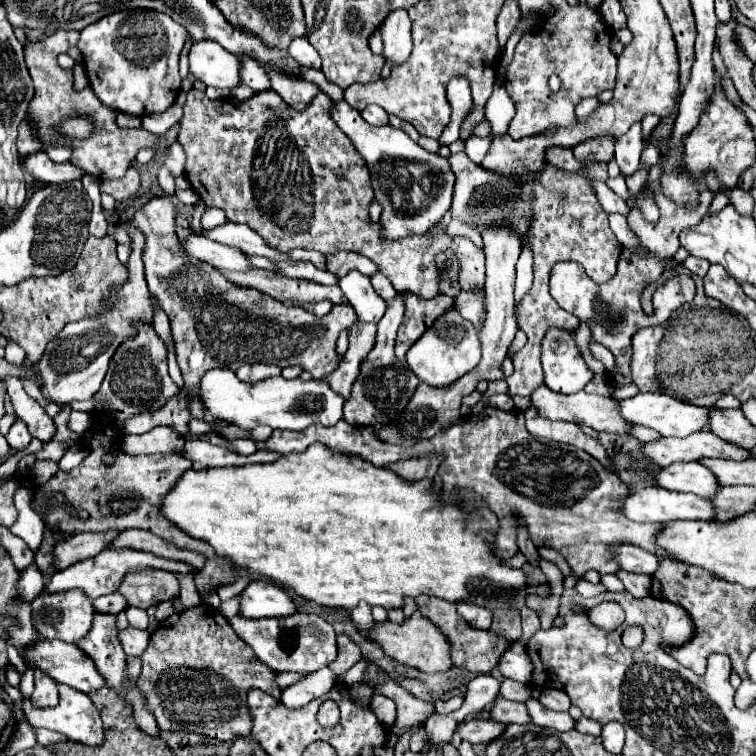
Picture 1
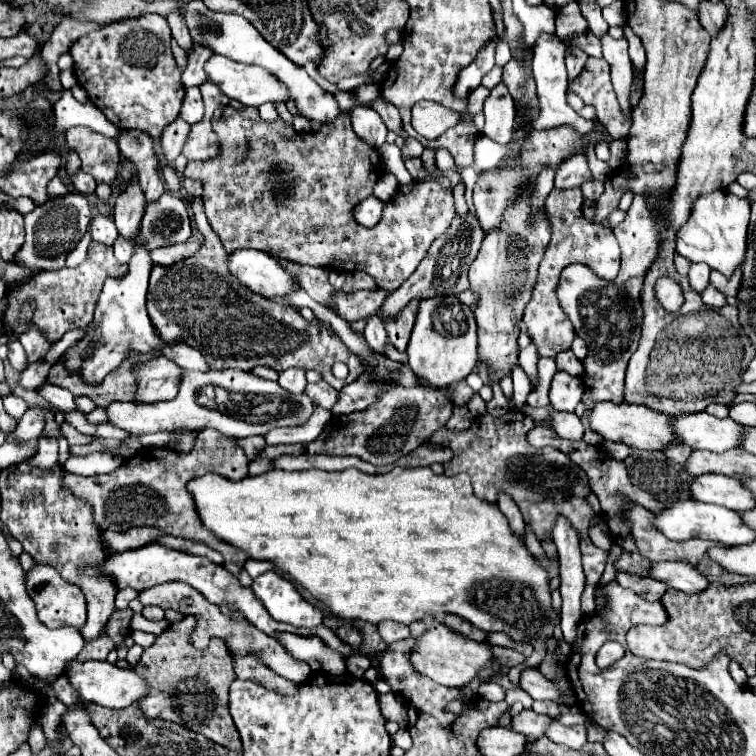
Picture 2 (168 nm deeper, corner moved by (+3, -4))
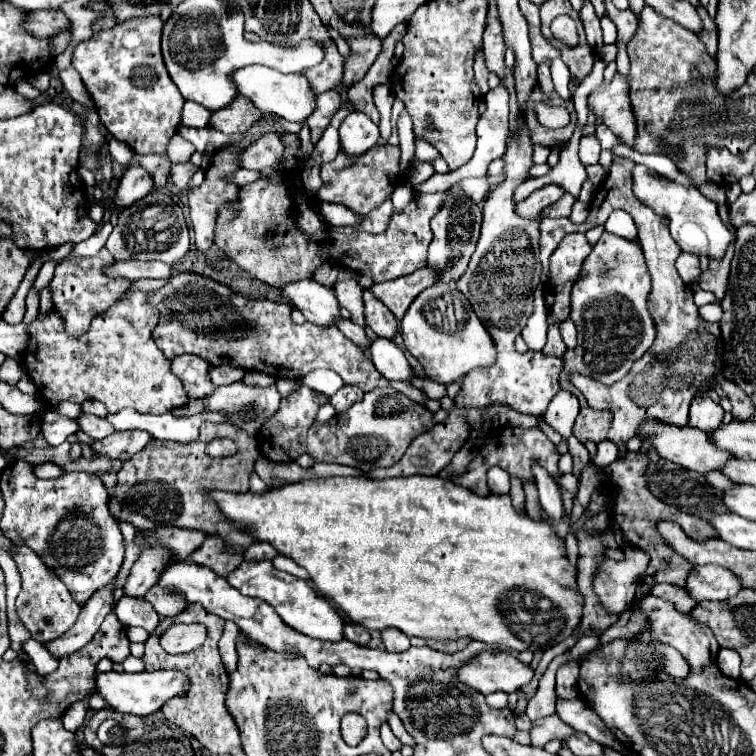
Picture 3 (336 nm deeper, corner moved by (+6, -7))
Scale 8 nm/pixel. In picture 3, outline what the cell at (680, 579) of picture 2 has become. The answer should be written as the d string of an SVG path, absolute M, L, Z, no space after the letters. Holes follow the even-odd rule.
M715 564L697 566L687 578L687 592L699 602L727 600L737 596L739 590L743 590L741 580L731 570Z

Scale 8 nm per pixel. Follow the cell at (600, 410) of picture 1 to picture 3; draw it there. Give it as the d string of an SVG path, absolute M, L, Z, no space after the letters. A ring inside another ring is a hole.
M649 420L647 424L643 424L639 436L645 440L645 438L651 438L653 440L653 448L657 450L657 454L665 460L671 460L687 470L695 470L695 472L711 472L711 470L721 470L731 458L733 454L727 452L727 450L721 450L717 448L713 442L711 442L711 436L707 432L701 432L697 428L689 428L689 426L683 426L683 428L677 428L677 426L669 426L669 424L657 424L655 420Z

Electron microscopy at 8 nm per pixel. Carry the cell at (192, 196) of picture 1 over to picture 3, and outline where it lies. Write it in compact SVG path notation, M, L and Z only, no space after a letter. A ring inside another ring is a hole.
M159 16L129 18L111 30L99 30L91 40L81 42L73 52L73 66L81 74L103 126L111 132L111 136L125 142L137 154L165 152L169 140L181 124L181 110L185 100L179 96L179 90L167 76L167 68L161 56L161 28L163 20Z

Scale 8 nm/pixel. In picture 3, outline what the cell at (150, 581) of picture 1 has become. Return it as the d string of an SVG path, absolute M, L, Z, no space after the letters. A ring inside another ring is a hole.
M176 624L161 635L160 644L169 654L181 654L181 652L191 652L203 646L205 636L207 632L202 624Z

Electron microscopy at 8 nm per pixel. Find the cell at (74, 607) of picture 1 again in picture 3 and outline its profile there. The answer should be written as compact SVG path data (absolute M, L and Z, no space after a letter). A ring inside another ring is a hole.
M15 544L9 554L17 562L17 568L21 574L21 592L17 596L19 620L29 630L31 638L41 642L41 644L47 644L51 640L61 638L75 624L75 620L81 612L81 604L75 602L71 592L67 592L67 586L55 576L55 572L51 572L43 564L43 560L35 552L31 552L31 548Z

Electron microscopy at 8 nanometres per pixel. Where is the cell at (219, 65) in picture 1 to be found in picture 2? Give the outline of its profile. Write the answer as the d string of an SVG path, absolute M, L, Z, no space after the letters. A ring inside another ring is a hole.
M212 55L204 63L204 71L226 97L236 99L248 107L258 107L266 101L284 103L288 97L286 87L262 67L236 63L222 55Z

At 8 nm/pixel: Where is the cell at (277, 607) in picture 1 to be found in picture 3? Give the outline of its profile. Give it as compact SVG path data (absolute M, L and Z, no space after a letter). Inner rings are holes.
M271 560L243 562L239 568L235 568L227 576L227 582L233 588L237 588L243 596L259 598L259 600L271 604L275 608L275 612L281 616L281 620L285 624L289 624L293 630L297 630L309 638L317 638L317 640L327 640L327 642L343 640L345 620L341 618L341 614L325 598L321 598L305 580L277 570Z

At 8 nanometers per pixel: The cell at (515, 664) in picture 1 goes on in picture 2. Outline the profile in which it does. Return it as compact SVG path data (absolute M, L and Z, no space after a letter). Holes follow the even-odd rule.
M522 669L520 671L520 689L524 689L532 699L550 699L560 703L560 691L558 687L548 681L538 669Z

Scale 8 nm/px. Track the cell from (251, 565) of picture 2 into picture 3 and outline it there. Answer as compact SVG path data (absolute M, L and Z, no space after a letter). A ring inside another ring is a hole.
M277 556L277 558L273 558L273 564L275 564L275 568L279 568L279 570L285 570L285 572L289 572L289 574L293 574L293 576L297 576L297 578L303 578L303 580L309 580L309 574L307 574L307 570L305 568L301 568L301 566L297 566L291 558L287 558L287 556Z

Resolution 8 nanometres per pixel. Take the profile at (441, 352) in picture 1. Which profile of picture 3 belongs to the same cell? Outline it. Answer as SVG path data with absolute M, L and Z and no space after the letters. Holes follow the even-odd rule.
M435 284L419 294L401 320L401 336L413 358L421 362L431 380L451 384L475 368L495 364L497 348L487 328L477 318L469 300L449 284Z

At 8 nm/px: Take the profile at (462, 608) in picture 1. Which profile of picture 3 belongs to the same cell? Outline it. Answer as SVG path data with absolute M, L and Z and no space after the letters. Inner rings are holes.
M427 640L427 646L445 654L455 654L463 650L469 644L469 640L449 640L449 642L439 642L439 640Z

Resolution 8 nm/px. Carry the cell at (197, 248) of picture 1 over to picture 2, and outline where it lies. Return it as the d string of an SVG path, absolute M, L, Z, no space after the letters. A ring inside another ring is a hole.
M236 249L226 255L226 265L232 277L236 277L250 291L264 297L284 297L298 283L264 251Z

